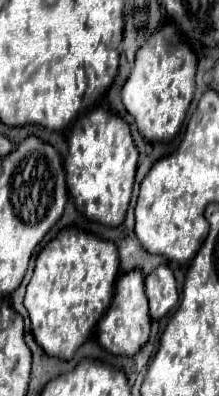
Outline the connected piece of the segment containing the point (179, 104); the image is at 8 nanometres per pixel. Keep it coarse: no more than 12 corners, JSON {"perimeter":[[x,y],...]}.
{"perimeter":[[175,24],[137,52],[123,104],[147,142],[179,132],[197,58]]}

